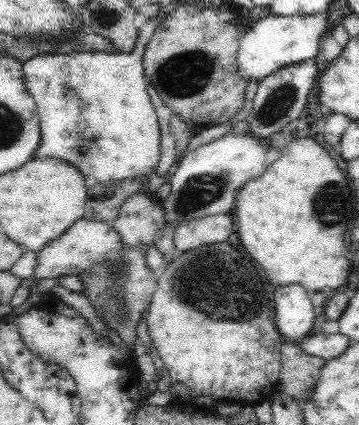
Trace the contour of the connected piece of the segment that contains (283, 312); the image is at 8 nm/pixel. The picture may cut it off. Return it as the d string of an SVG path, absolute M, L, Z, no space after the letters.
M291 284L291 286L287 285L285 288L279 288L279 290L275 292L275 310L273 310L273 319L276 324L276 329L282 338L282 344L288 342L289 344L300 346L303 344L303 340L307 340L312 334L311 331L316 324L316 318L310 297L310 294L305 292L305 288L301 288L299 284Z

